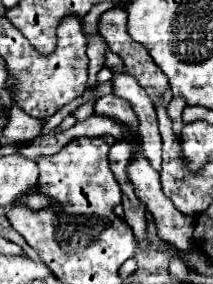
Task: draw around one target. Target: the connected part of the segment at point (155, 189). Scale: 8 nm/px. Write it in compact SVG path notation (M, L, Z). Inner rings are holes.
M141 148L135 150L133 158L131 158L131 164L129 164L129 180L135 188L135 194L137 198L145 204L147 212L151 214L151 218L155 220L157 224L157 236L167 242L169 246L177 246L179 250L187 250L191 248L193 244L193 224L195 220L191 216L185 216L181 212L177 212L177 208L171 204L171 200L167 200L167 196L163 194L161 190L161 180L159 180L159 174L153 170L153 166L149 164L149 160L145 160Z

